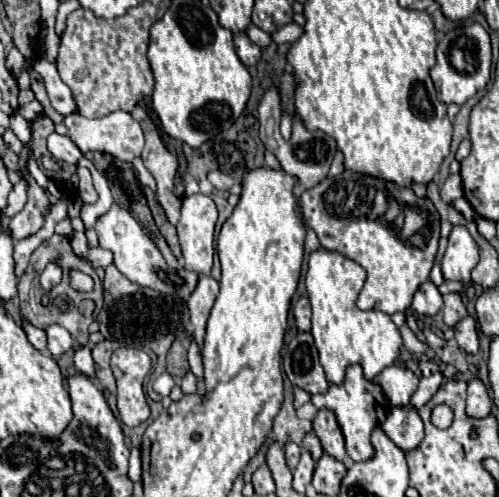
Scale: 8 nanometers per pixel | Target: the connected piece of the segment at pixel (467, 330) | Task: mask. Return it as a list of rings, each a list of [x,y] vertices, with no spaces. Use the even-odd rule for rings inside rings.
[[[466,317],[464,321],[460,321],[456,327],[456,343],[462,351],[466,353],[478,353],[480,341],[478,341],[478,333],[476,333],[476,321],[472,317]]]

